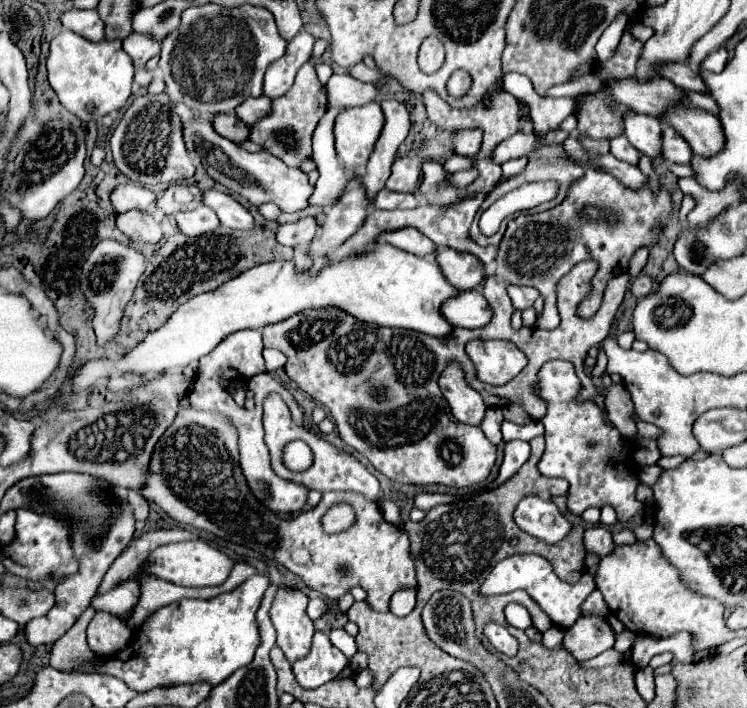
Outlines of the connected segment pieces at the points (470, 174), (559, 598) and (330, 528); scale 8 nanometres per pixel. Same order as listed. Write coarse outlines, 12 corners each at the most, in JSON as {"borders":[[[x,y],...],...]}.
{"borders":[[[459,171],[451,174],[449,182],[464,188],[477,180],[479,172]],[[537,554],[495,564],[481,596],[525,590],[567,630],[595,590],[591,574],[569,584]],[[347,504],[331,506],[321,520],[323,532],[339,534],[355,524]]]}

